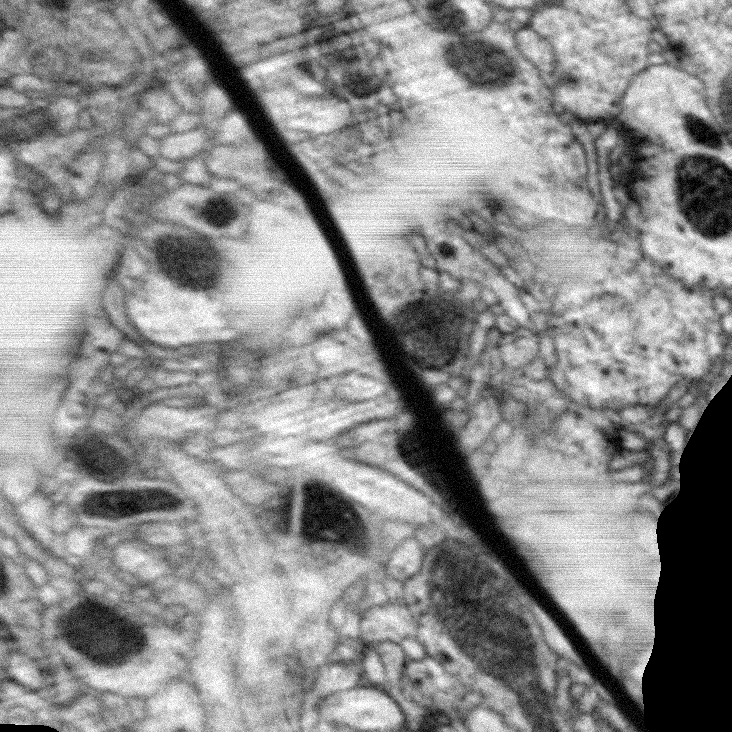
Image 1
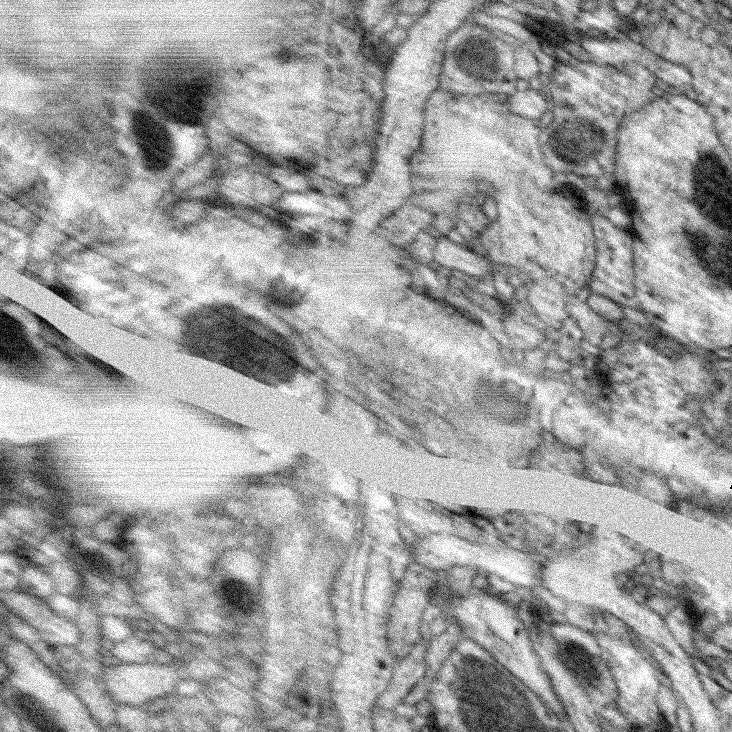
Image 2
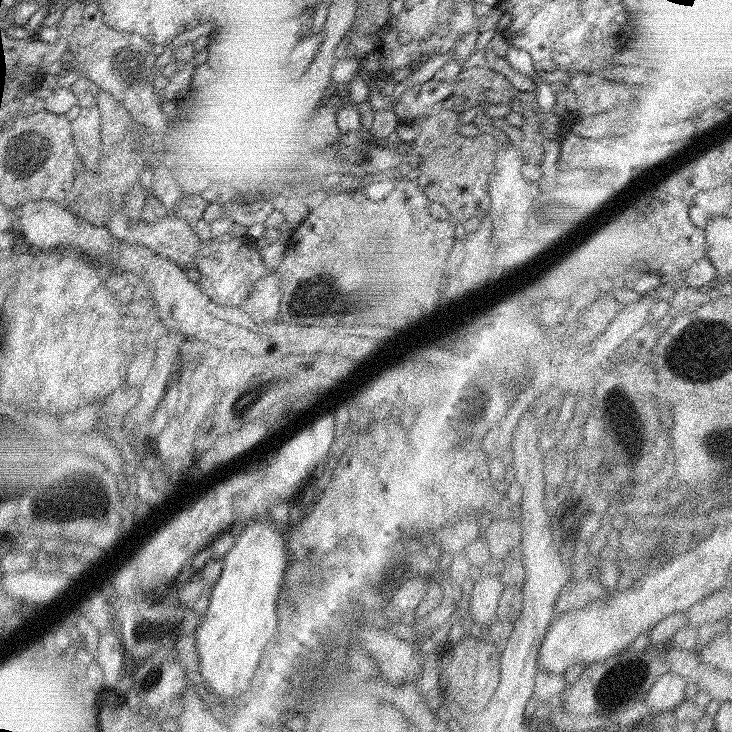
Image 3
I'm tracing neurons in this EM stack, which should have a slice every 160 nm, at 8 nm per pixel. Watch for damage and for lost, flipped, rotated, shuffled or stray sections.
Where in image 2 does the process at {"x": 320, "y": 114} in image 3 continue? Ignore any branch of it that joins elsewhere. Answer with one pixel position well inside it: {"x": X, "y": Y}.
{"x": 525, "y": 337}

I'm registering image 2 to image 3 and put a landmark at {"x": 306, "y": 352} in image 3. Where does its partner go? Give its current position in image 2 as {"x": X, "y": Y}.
{"x": 367, "y": 347}

